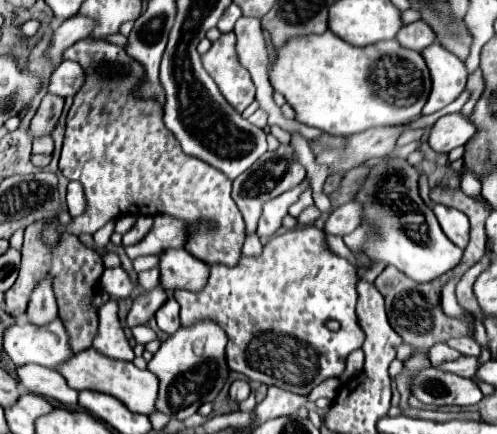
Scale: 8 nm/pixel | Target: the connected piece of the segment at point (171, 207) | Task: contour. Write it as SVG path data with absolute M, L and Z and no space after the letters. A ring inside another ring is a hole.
M92 39L76 41L72 47L68 47L68 49L64 51L62 59L80 63L80 65L84 67L84 71L86 71L86 83L84 83L82 89L76 93L74 103L72 103L72 109L70 109L70 113L68 113L68 127L66 127L64 147L62 147L62 155L60 155L60 171L62 171L62 175L64 175L66 179L76 179L76 181L80 181L80 183L84 185L84 193L86 193L86 203L88 203L88 205L86 205L86 213L80 215L80 217L74 217L70 225L58 225L58 227L52 225L52 227L48 227L48 229L44 231L44 239L46 239L48 243L56 243L60 231L68 231L68 233L74 233L74 235L80 235L80 233L96 233L104 223L108 223L110 219L114 219L114 217L118 217L118 215L138 215L138 217L140 217L140 215L152 215L152 213L166 213L166 215L178 217L178 219L182 219L182 221L186 221L186 223L190 225L190 239L188 239L188 245L186 245L186 251L188 251L188 253L192 253L196 259L202 259L202 261L208 263L208 265L220 263L220 265L226 265L226 267L234 267L236 261L240 261L240 249L242 249L242 243L244 243L244 219L242 219L242 215L240 215L236 203L234 203L232 197L230 197L232 181L230 181L226 175L222 175L218 169L214 169L212 165L208 165L208 163L204 163L204 161L200 161L200 159L194 159L194 157L190 157L190 155L186 155L186 153L182 151L182 147L180 147L180 143L176 141L176 137L166 129L166 125L164 125L164 121L162 121L162 113L164 113L164 111L162 111L162 107L160 107L156 101L136 99L136 97L132 95L134 87L136 87L136 85L142 81L142 77L144 77L144 67L142 67L138 61L134 61L132 57L128 57L128 53L124 51L124 47L118 47L118 45L112 45L112 43L106 43L106 41L94 43ZM204 219L216 221L218 227L216 227L214 231L208 231L208 229L204 227L204 223L202 223Z

